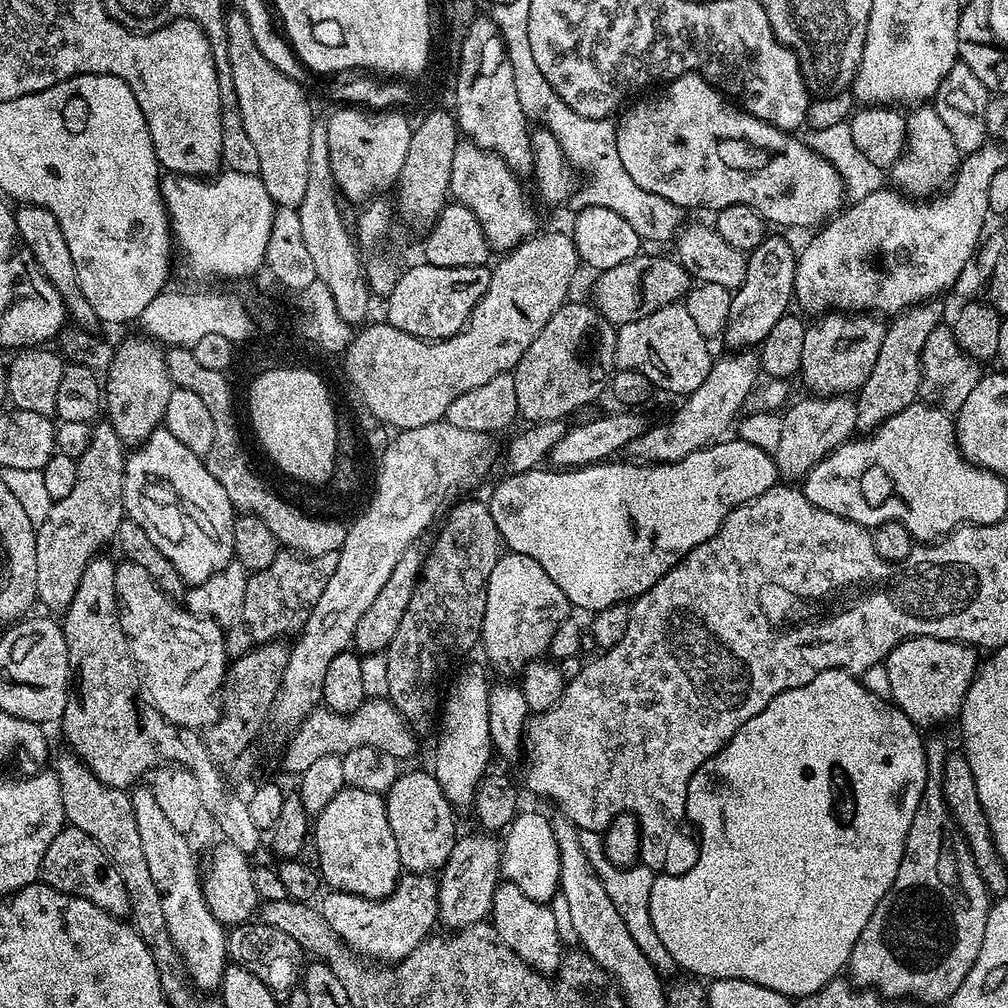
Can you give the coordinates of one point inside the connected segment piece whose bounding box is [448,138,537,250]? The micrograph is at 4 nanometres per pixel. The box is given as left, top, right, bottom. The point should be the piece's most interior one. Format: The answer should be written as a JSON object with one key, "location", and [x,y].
{"location":[479,180]}

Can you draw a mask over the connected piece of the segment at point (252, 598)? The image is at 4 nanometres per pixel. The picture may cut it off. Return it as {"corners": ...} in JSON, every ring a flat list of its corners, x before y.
{"corners":[[281,550,264,570,251,573,246,582,246,598,242,602,242,614,226,630,224,644,229,657,245,656,262,644,283,641,283,636,299,633,310,618,310,610,318,606,330,574,334,574,337,553,306,556,291,550]]}

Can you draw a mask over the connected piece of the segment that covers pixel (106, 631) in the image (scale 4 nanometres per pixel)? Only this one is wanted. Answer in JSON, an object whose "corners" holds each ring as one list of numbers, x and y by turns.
{"corners":[[107,554,95,556,86,566,82,582,70,606,62,613,66,650,74,673,74,694,69,695,68,705,62,717,64,736,72,743,71,751,87,764,88,769,99,780,112,788,131,789,143,772,144,775,151,773,153,768,160,768,164,764,181,764,183,768,190,770,190,774,194,774,194,778,198,778,198,788,204,788,204,800,208,800,208,804,216,804,216,800,220,800,220,781,226,776,220,770,221,765,205,746,203,735,197,729,171,724,156,709,156,705,146,699,146,692,142,687,142,673,122,630,120,603,116,600,114,586,115,573,116,564]]}

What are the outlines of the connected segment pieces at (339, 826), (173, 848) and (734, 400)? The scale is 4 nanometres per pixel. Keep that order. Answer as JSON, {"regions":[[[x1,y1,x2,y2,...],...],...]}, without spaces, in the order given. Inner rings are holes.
{"regions":[[[345,786,315,817,314,835,321,858,318,872,325,885,333,891,380,900,399,884,402,869,398,842,394,842,394,830,390,830,384,801,381,793]],[[133,787,130,792,134,823,138,825,138,839,142,841,146,866,150,866,150,878,154,878,154,886,158,886,158,894,162,898,170,942,176,948,187,979,197,989,200,987,204,994,215,993,220,987,225,968,230,964,225,925,210,914,210,906,204,897,202,872,198,864,196,868,196,856,192,853,189,837,168,821,151,787,140,787]],[[732,350,729,356,713,359,706,382,687,397,688,400,665,424,645,427,638,438,631,440,626,452,631,459,645,464,673,464,698,450,715,444,725,435,728,427,737,423,744,403,762,376,760,357,752,350]]]}

